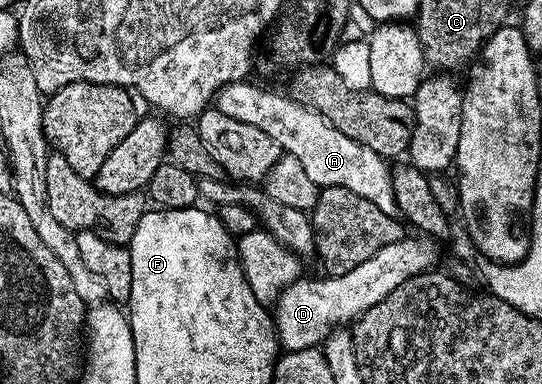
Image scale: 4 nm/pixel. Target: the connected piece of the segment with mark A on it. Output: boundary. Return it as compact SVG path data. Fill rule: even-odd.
M238 80L219 89L214 97L214 107L221 114L229 114L229 118L237 118L237 122L249 122L249 126L257 126L283 147L284 153L294 156L301 162L302 169L309 179L320 189L344 188L353 190L361 198L369 198L387 216L400 215L399 204L395 200L396 181L391 181L391 172L387 169L388 161L378 156L369 146L361 146L361 142L353 142L329 118L325 118L317 110L306 108L303 104L292 100L290 95L279 92L266 92L259 84L251 84L247 80Z

